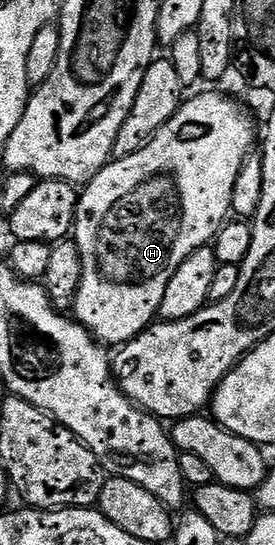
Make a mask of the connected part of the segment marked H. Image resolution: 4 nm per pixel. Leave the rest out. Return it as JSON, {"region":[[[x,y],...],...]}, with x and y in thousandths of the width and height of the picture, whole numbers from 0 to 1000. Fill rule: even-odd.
{"region":[[[735,169],[724,176],[698,178],[695,183],[687,178],[640,211],[524,270],[495,275],[495,283],[465,283],[465,290],[433,294],[404,292],[400,299],[382,301],[295,347],[284,361],[284,398],[269,402],[262,439],[298,466],[302,497],[284,538],[269,541],[262,552],[262,572],[287,593],[313,596],[342,611],[349,624],[393,635],[404,635],[400,631],[440,635],[462,631],[469,624],[495,622],[520,606],[564,593],[582,574],[582,554],[596,554],[596,532],[611,532],[611,517],[625,517],[625,503],[640,503],[647,490],[709,459],[760,450],[840,394],[844,349],[858,341],[858,327],[873,319],[880,299],[891,297],[898,286],[913,284],[909,268],[920,261],[927,266],[931,250],[924,257],[916,228],[858,185],[833,183],[829,178],[804,176],[793,169]]]}

